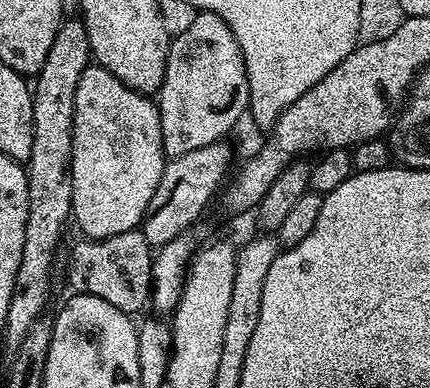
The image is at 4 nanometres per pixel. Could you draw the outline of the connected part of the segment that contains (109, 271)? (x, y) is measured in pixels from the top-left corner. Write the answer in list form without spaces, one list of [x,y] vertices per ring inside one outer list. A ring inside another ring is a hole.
[[[139,228],[110,235],[101,241],[80,239],[68,257],[68,281],[75,292],[98,295],[106,303],[114,303],[118,311],[136,315],[143,305],[149,304],[152,295],[153,246]]]

